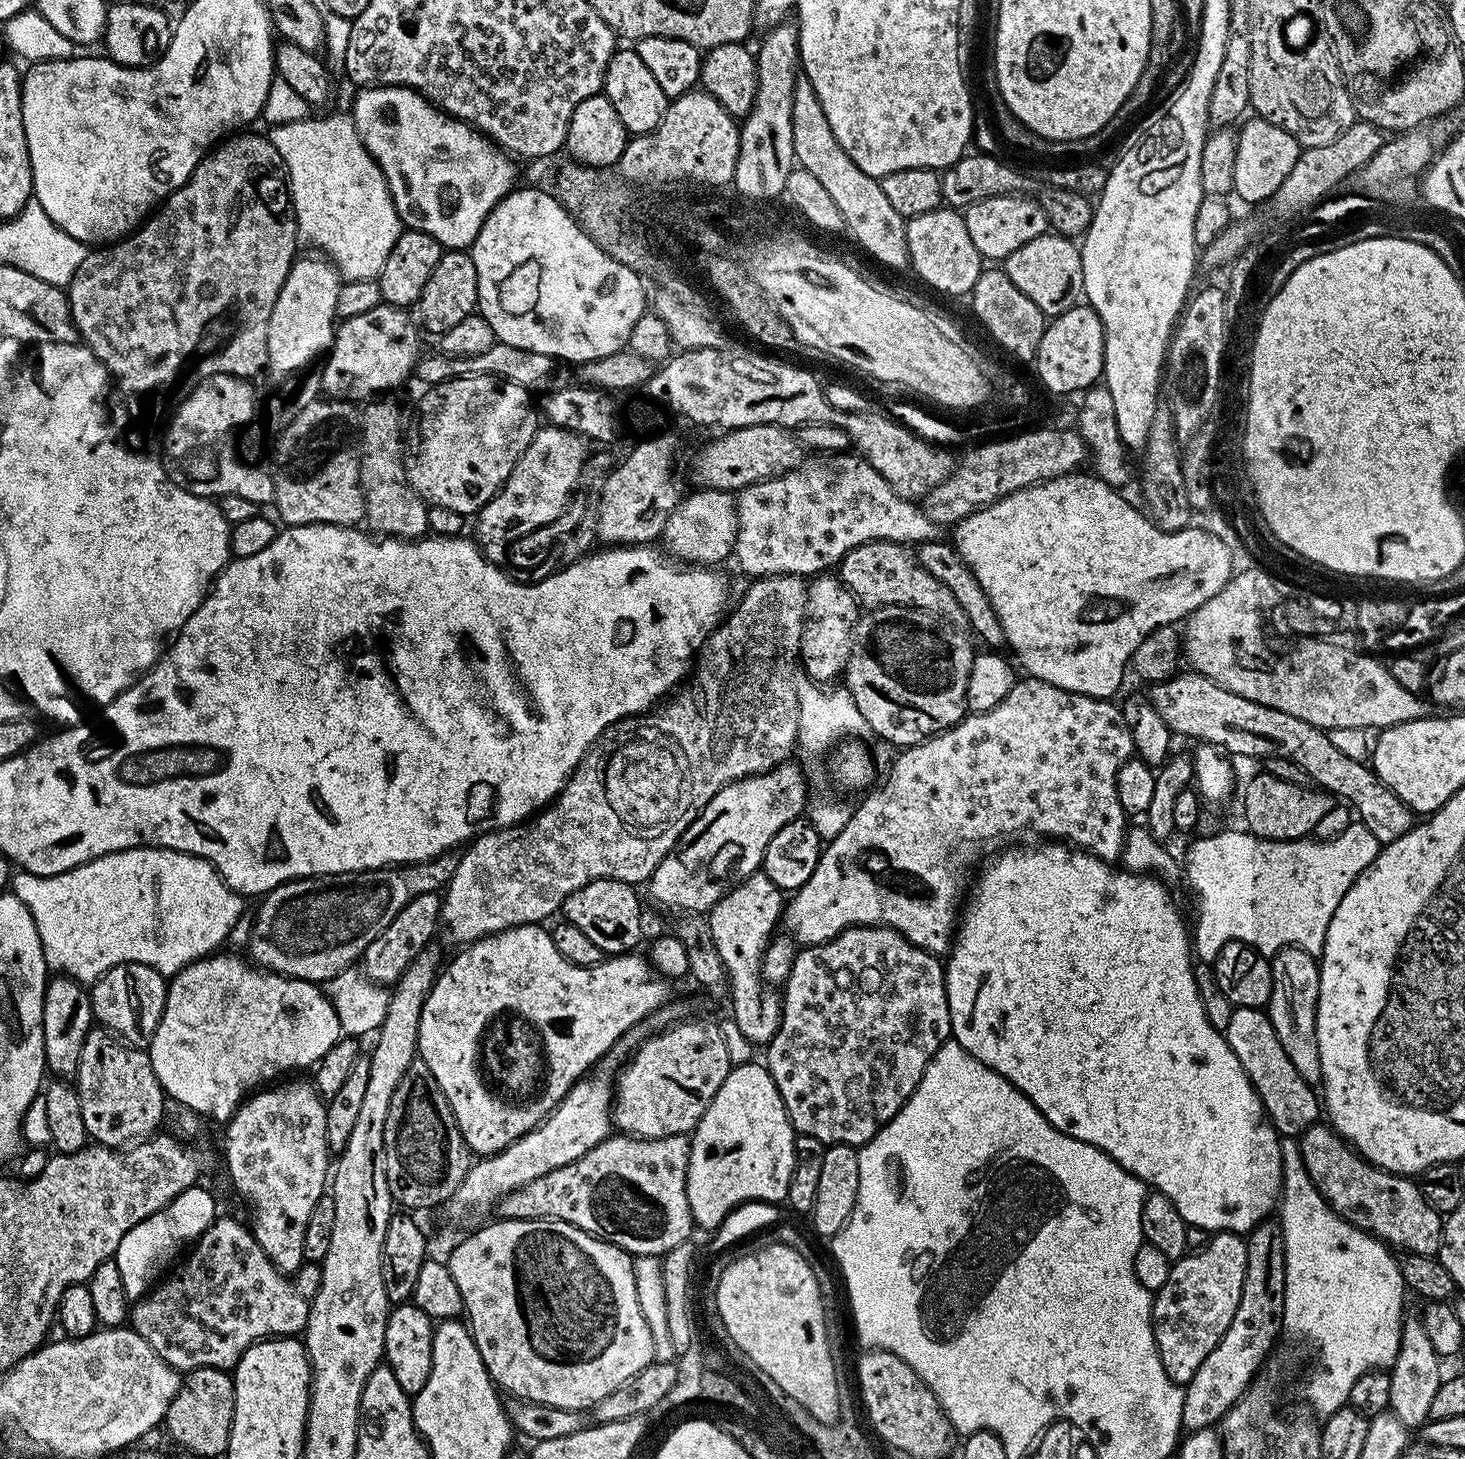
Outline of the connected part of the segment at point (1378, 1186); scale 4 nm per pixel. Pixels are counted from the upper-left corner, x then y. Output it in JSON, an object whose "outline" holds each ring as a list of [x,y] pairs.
{"outline":[[[1327,1123],[1311,1124],[1298,1139],[1310,1182],[1314,1182],[1324,1201],[1339,1216],[1393,1249],[1405,1248],[1405,1253],[1423,1256],[1439,1253],[1444,1222],[1441,1213],[1435,1212],[1430,1202],[1426,1202],[1415,1179],[1374,1166]]]}

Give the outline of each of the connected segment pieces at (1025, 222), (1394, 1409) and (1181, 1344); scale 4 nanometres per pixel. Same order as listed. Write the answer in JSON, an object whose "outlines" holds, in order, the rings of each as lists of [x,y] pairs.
{"outlines":[[[[1016,194],[993,196],[968,206],[964,217],[970,240],[983,259],[992,262],[1003,261],[1018,246],[1024,246],[1038,236],[1043,236],[1049,229],[1049,222],[1041,205],[1035,199]]],[[[1407,1317],[1400,1332],[1399,1352],[1390,1369],[1390,1398],[1388,1407],[1392,1414],[1409,1430],[1423,1427],[1430,1417],[1432,1400],[1443,1382],[1444,1374],[1440,1372],[1441,1357],[1438,1356],[1426,1335],[1423,1321]]],[[[1218,1232],[1207,1239],[1197,1252],[1189,1251],[1173,1263],[1166,1286],[1157,1290],[1152,1301],[1152,1329],[1160,1361],[1168,1377],[1181,1386],[1194,1378],[1198,1366],[1230,1329],[1242,1298],[1247,1239],[1234,1232]]]]}

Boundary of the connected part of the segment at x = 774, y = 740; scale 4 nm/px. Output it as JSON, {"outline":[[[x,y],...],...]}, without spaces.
{"outline":[[[765,576],[753,579],[750,584],[740,602],[741,610],[748,612],[748,620],[741,624],[735,624],[731,618],[723,621],[722,626],[709,637],[690,679],[659,709],[660,717],[656,720],[657,726],[666,735],[672,736],[677,749],[694,749],[694,762],[686,765],[687,771],[696,780],[710,778],[713,789],[777,767],[789,757],[788,751],[797,743],[796,666],[798,670],[808,584],[799,576]]]}

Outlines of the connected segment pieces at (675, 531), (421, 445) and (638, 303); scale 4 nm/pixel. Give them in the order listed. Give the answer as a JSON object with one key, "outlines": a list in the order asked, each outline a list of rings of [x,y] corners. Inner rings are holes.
{"outlines":[[[[702,488],[700,492],[688,495],[681,501],[674,514],[667,520],[662,537],[665,549],[677,560],[694,566],[716,566],[716,563],[730,558],[738,532],[737,497],[733,491]]],[[[489,374],[458,376],[455,379],[444,380],[440,384],[425,387],[424,390],[424,397],[419,400],[412,418],[410,430],[408,429],[409,443],[411,445],[413,443],[416,450],[416,464],[414,460],[415,483],[418,485],[419,491],[423,493],[433,505],[436,503],[440,508],[449,508],[450,511],[461,512],[464,516],[470,515],[471,512],[472,515],[479,513],[480,509],[485,508],[489,502],[500,493],[501,488],[512,479],[516,471],[516,465],[519,464],[524,456],[524,451],[530,446],[530,442],[536,437],[536,429],[538,427],[538,421],[536,421],[536,416],[538,420],[537,405],[536,408],[532,405],[531,398],[533,399],[533,397],[530,395],[529,390],[523,388],[522,385]]],[[[527,186],[521,192],[513,190],[504,199],[497,202],[486,218],[484,225],[481,226],[476,240],[471,244],[470,255],[477,271],[479,314],[484,316],[486,322],[490,324],[497,341],[520,347],[522,350],[536,351],[538,354],[552,356],[560,362],[573,360],[574,365],[580,366],[585,361],[600,359],[604,355],[614,354],[623,349],[629,343],[635,323],[646,312],[646,306],[644,306],[644,287],[646,287],[646,284],[640,275],[615,261],[614,258],[608,257],[583,231],[581,225],[568,213],[563,204],[533,186]]]]}

